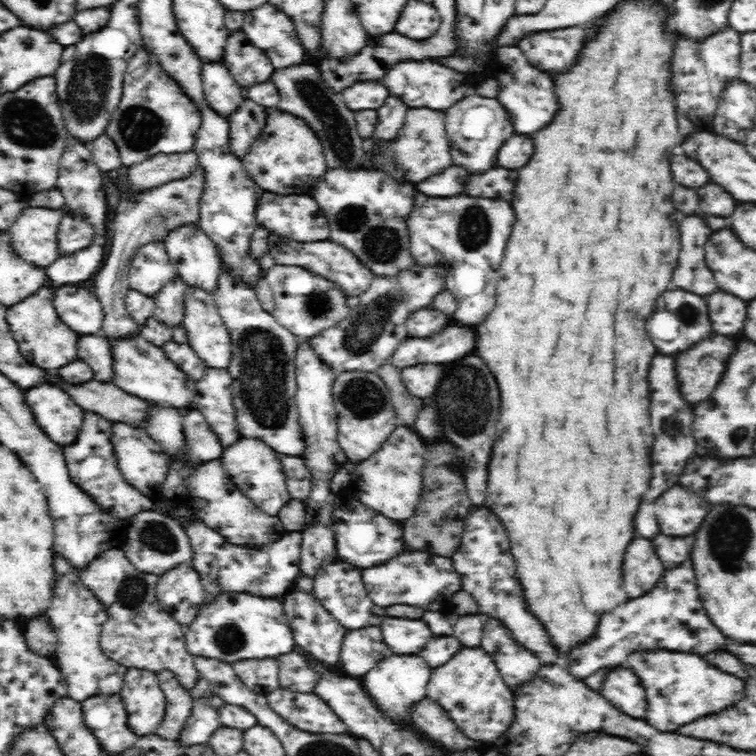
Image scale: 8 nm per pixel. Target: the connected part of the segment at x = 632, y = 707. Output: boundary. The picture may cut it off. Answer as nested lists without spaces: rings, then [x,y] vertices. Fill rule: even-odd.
[[[624,666],[612,668],[606,674],[600,695],[632,718],[644,718],[646,712],[646,694],[641,680],[633,670]]]

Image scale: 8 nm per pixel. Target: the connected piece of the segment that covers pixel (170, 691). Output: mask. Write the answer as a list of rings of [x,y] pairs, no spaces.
[[[168,670],[158,673],[157,680],[165,696],[166,707],[165,718],[158,725],[155,734],[163,739],[176,741],[190,719],[193,708],[192,695]]]

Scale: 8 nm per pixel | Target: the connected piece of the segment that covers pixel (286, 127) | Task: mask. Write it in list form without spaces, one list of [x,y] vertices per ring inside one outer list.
[[[278,108],[267,114],[265,128],[242,158],[242,163],[247,176],[258,187],[281,196],[288,196],[290,192],[310,192],[308,188],[326,172],[322,144],[314,130],[302,118]]]

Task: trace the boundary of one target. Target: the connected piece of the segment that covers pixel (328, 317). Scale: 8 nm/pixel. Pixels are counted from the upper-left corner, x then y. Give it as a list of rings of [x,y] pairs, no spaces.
[[[274,265],[264,271],[264,277],[272,289],[274,298],[275,308],[272,314],[278,323],[290,329],[290,333],[294,333],[294,336],[299,339],[316,336],[350,315],[351,309],[346,306],[348,298],[346,294],[332,281],[311,273],[305,268]]]

